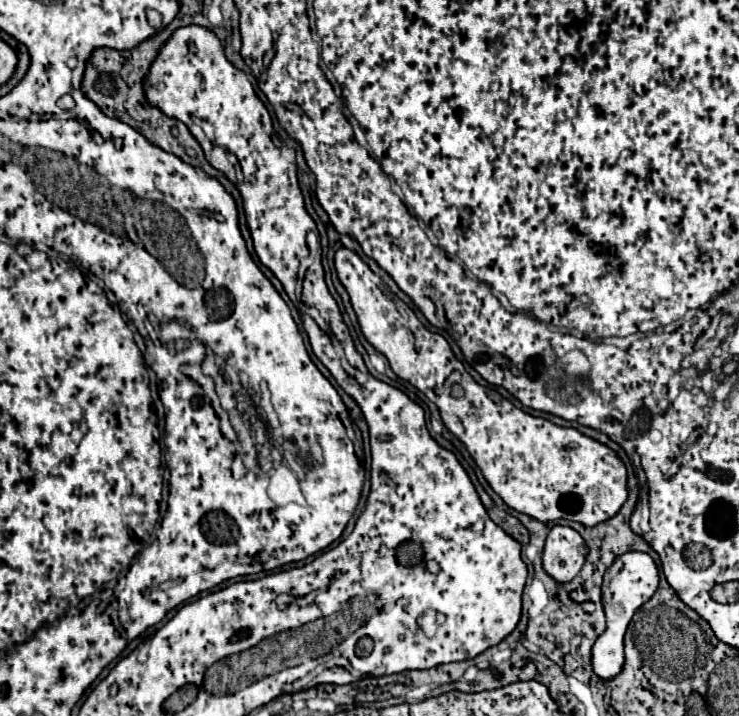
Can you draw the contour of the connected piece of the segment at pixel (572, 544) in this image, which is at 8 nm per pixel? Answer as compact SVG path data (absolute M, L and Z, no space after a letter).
M555 525L547 535L543 551L543 569L559 583L567 583L581 571L589 549L577 533L565 535L569 539L559 540L559 527L561 525Z

